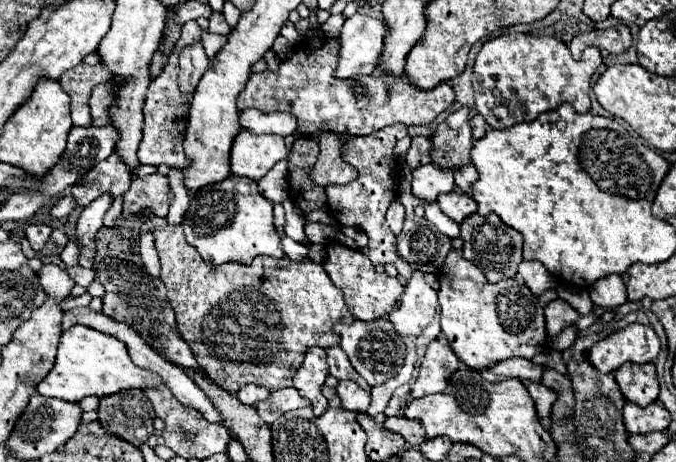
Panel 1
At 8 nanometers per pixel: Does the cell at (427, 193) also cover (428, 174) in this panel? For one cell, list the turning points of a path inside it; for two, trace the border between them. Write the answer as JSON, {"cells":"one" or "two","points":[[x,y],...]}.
{"cells":"one","points":[[424,184]]}

